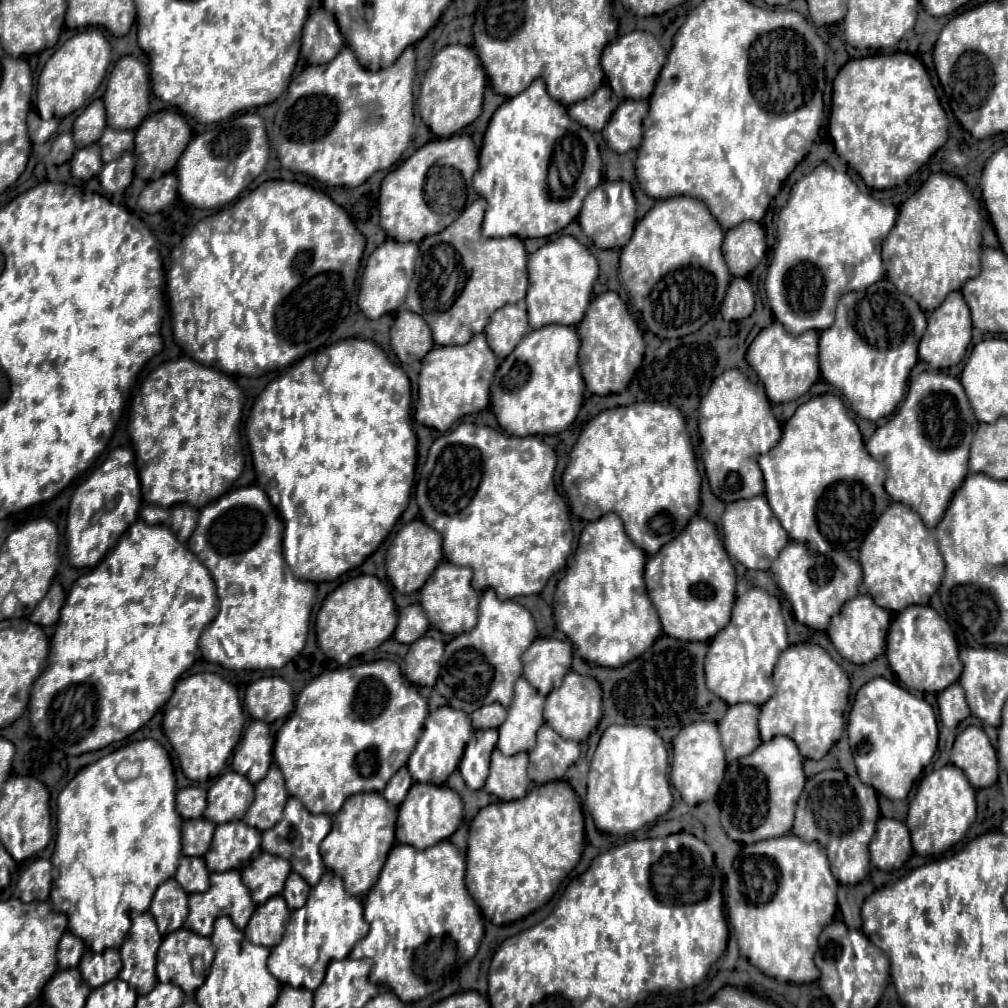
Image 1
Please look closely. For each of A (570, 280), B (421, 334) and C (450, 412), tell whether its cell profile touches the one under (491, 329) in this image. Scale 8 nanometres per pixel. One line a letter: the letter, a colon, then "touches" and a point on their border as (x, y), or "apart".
A: touches (527, 315)
B: apart
C: touches (490, 348)

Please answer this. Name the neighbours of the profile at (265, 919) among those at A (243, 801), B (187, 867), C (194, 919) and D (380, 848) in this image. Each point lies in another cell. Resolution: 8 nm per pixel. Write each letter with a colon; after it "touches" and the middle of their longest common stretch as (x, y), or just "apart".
A: apart
B: apart
C: touches (249, 919)
D: apart

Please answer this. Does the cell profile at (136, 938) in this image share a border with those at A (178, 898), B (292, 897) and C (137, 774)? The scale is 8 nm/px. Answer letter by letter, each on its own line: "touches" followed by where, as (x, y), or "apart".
A: touches (156, 923)
B: apart
C: touches (130, 925)

